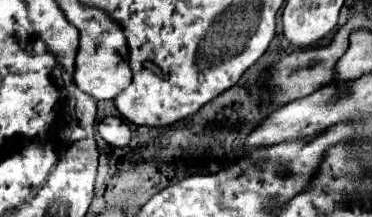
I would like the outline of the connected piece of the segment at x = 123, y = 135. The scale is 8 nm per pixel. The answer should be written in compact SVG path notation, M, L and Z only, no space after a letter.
M106 116L98 124L98 132L112 146L126 146L130 142L130 136L132 136L130 126L118 116Z

